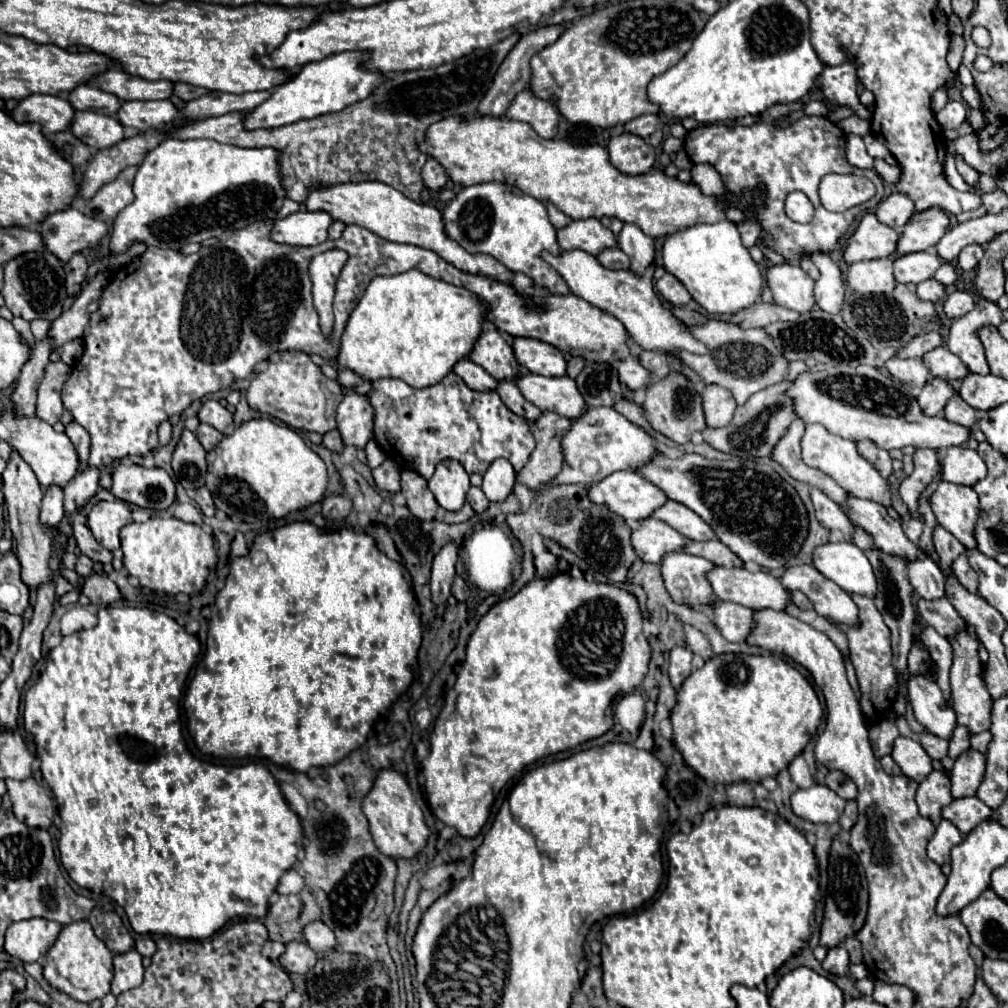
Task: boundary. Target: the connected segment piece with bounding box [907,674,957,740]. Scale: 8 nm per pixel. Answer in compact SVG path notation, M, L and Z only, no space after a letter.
M917 674L909 678L907 684L909 702L913 706L915 718L935 736L949 740L955 730L955 710L945 702L937 682Z

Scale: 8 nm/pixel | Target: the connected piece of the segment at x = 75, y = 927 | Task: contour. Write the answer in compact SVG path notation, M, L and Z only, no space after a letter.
M79 920L79 922L63 926L53 948L45 956L43 974L53 988L69 994L71 998L79 1002L91 1002L95 998L103 998L111 990L113 954L103 944L103 940L95 936L91 924L87 920Z

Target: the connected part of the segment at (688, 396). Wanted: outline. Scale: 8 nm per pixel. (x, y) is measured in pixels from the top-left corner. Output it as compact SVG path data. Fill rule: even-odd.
M669 372L665 378L655 380L647 386L647 398L643 402L645 414L649 424L671 438L677 444L685 444L691 440L691 434L697 430L705 430L705 416L703 416L703 406L701 406L701 396L695 390L695 384L683 376L681 372Z

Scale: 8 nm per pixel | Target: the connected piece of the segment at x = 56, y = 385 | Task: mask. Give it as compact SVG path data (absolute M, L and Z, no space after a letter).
M53 362L47 366L45 376L37 390L37 416L49 424L59 422L63 414L63 402L61 402L61 388L71 374L71 366L65 362Z

